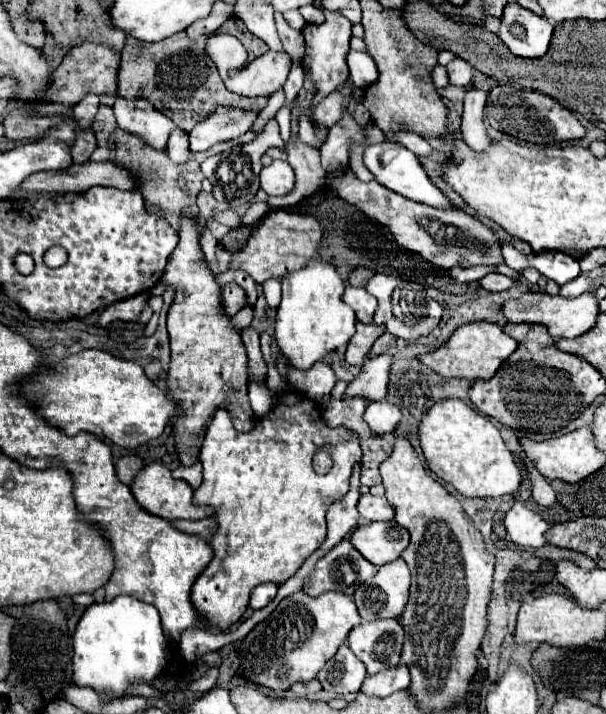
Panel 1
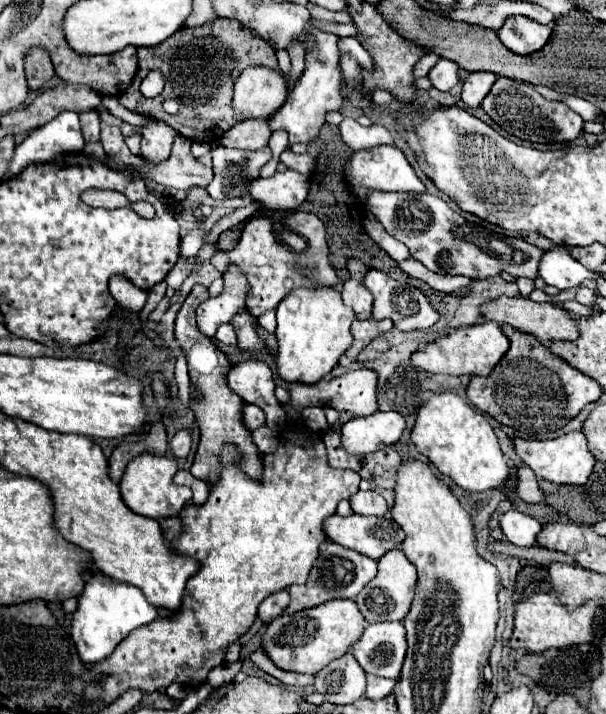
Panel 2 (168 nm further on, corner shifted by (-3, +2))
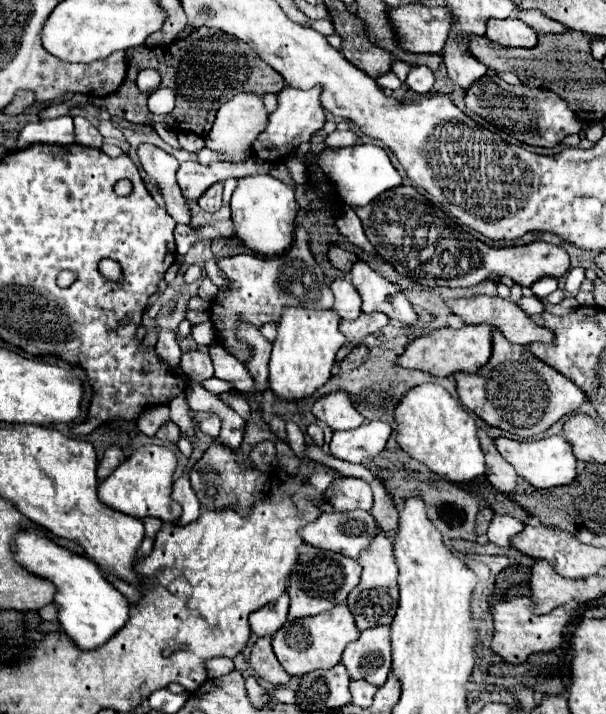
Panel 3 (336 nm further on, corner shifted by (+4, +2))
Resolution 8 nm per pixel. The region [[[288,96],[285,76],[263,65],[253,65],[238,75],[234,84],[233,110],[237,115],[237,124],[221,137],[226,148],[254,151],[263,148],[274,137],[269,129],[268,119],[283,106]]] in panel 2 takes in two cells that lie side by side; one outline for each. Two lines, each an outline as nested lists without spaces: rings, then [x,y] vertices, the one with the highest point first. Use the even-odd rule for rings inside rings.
[[[253,65],[238,75],[234,84],[233,110],[237,122],[269,119],[285,103],[285,76],[263,65]]]
[[[258,119],[235,124],[223,134],[220,141],[226,148],[254,151],[266,146],[273,137],[268,119]]]

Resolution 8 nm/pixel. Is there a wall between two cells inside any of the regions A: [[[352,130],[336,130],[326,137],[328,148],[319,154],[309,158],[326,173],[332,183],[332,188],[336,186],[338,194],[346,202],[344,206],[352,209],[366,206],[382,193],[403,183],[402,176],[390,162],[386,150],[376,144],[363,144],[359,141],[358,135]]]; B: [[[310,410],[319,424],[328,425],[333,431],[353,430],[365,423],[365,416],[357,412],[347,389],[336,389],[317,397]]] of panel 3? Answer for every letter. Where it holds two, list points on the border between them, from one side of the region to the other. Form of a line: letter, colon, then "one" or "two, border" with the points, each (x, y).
A: two, border (359, 142), (346, 147), (328, 147)
B: one

